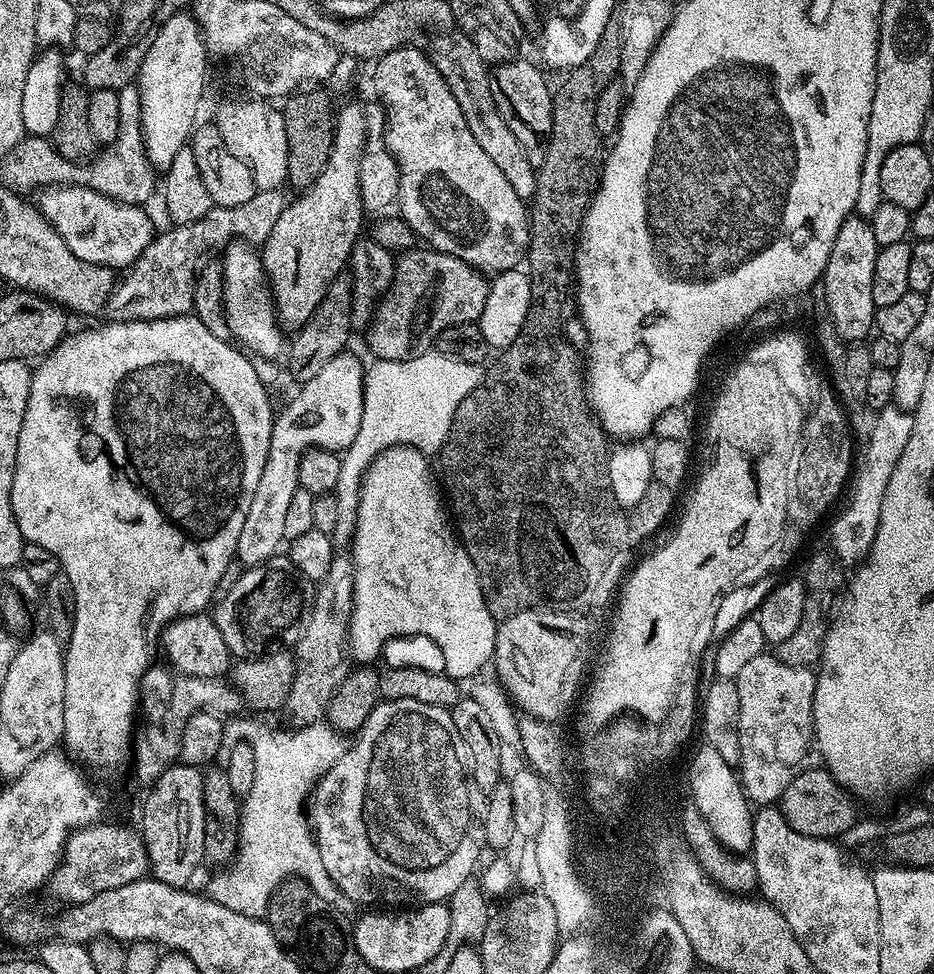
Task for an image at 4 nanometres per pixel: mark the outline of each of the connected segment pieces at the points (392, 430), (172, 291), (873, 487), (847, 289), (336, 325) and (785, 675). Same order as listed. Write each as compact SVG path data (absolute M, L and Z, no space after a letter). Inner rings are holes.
M429 350L409 360L373 359L371 363L372 365L367 365L364 374L362 422L358 434L354 437L354 442L351 442L340 456L338 486L334 493L340 509L340 532L331 532L330 535L332 540L346 540L350 545L356 527L360 482L364 479L364 473L372 465L376 455L386 451L393 444L406 444L409 448L416 448L425 454L439 453L440 449L444 447L444 440L448 437L448 431L454 422L454 414L458 410L462 398L466 398L466 394L474 391L482 379L481 365L462 362L439 350Z
M257 190L250 202L229 208L212 207L198 222L187 226L176 226L173 232L161 231L150 242L150 246L123 273L124 281L112 289L106 305L107 319L118 320L161 320L171 316L186 316L193 311L192 290L194 268L188 265L188 252L200 256L211 248L223 250L233 242L249 246L263 245L264 239L274 230L278 214L282 214L286 203L285 193L280 190Z
M895 404L888 405L875 415L877 416L872 430L868 436L866 446L862 453L866 455L866 462L860 469L856 487L850 490L848 500L850 509L842 508L838 512L836 520L830 528L828 536L830 540L831 553L841 567L857 567L868 557L868 552L873 546L874 538L877 536L878 522L881 520L881 508L886 487L898 464L902 452L906 450L906 442L910 440L913 433L913 415L897 407Z
M853 214L842 222L838 238L834 238L832 253L824 267L822 287L832 325L843 340L864 342L873 335L877 310L873 293L877 251L874 230L865 217Z
M348 274L335 276L314 314L291 337L286 348L288 372L301 385L310 382L322 366L338 353L349 347L348 335L353 335L352 327L352 277Z
M765 654L753 658L735 681L740 707L738 779L753 805L772 806L796 776L813 767L812 707L816 676L812 668L786 666L775 655Z

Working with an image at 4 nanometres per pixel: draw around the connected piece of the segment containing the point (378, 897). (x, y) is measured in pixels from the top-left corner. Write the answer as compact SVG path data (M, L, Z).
M410 698L384 700L355 733L348 751L316 781L310 796L312 835L316 837L326 874L330 874L340 893L353 905L439 904L473 879L481 863L480 855L486 852L486 796L468 773L463 747L449 709L426 706L426 702L414 702Z

